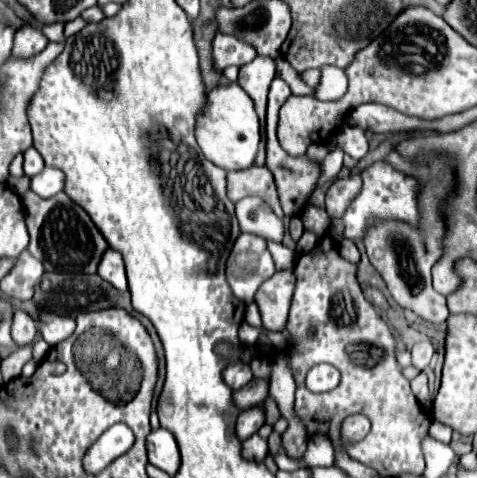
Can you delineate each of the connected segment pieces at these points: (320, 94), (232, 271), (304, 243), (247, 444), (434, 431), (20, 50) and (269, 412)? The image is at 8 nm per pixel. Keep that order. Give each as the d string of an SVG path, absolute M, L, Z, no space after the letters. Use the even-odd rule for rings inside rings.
M338 67L320 69L320 81L314 87L312 95L322 101L334 101L344 95L346 87L348 87L348 79L342 73L342 69L338 69Z
M252 233L238 235L226 263L226 281L234 297L244 303L252 303L256 289L276 273L266 241Z
M304 231L304 235L302 235L302 237L298 239L298 243L296 243L296 253L302 255L302 253L310 251L310 249L316 245L318 239L320 239L320 237L318 237L316 233L308 233L308 231Z
M258 433L242 441L242 457L246 457L248 461L264 461L266 455L268 455L268 445Z
M432 421L432 425L430 425L430 435L432 435L434 439L442 441L442 443L450 443L450 439L452 439L452 429L446 427L446 425L442 425L440 421Z
M26 25L14 35L12 57L28 59L32 55L38 55L46 45L48 45L48 39L42 35L42 31L34 29L32 25Z
M268 397L268 399L266 399L266 423L268 423L268 425L274 425L278 419L280 419L278 405L276 405L276 401L274 401L272 397Z

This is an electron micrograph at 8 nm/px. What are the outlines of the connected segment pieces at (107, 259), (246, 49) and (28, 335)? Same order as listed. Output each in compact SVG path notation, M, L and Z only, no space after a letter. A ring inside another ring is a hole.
M108 247L102 255L102 261L98 265L98 275L104 277L104 281L112 281L112 285L116 285L116 289L120 289L120 291L128 289L122 255L112 247Z
M216 33L212 39L212 65L218 73L222 73L230 65L242 67L254 57L256 51L250 45L244 45L242 41L236 41L236 37L232 35Z
M16 311L14 313L14 321L12 321L12 339L16 345L30 345L36 337L38 329L36 329L36 321L24 313L24 311Z

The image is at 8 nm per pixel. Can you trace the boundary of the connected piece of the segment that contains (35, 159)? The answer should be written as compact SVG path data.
M30 147L30 149L24 153L24 173L26 173L26 177L38 175L42 169L44 169L44 161L42 161L40 153L38 153L34 147Z

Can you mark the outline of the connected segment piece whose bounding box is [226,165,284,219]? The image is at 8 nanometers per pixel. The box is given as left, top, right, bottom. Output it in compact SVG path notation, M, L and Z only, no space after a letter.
M248 167L242 171L230 171L228 173L228 197L236 203L248 195L258 195L260 199L264 199L274 213L282 219L284 213L280 209L280 201L278 201L278 193L276 193L276 185L274 185L274 177L266 167Z

